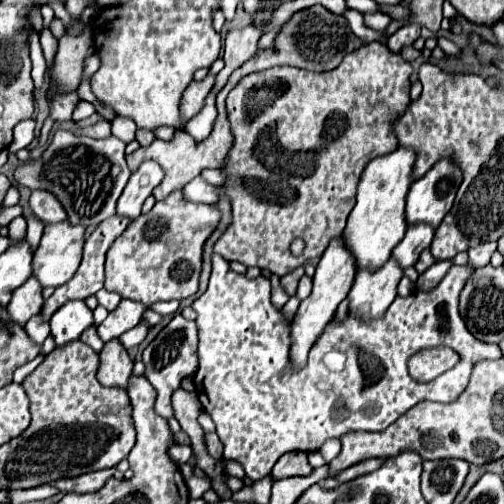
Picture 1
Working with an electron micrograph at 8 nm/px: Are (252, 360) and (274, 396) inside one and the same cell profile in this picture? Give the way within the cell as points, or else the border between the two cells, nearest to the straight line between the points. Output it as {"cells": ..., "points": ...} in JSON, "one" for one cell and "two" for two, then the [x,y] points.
{"cells":"one","points":[[247,384],[265,401]]}

